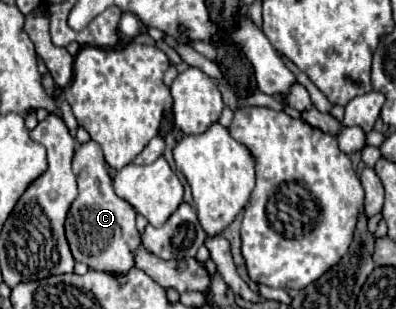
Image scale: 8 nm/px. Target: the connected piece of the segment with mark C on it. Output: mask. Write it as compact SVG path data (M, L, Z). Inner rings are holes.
M89 140L75 150L73 172L77 176L79 194L69 208L65 220L65 236L75 262L83 262L91 270L127 274L135 266L133 250L137 250L137 246L141 244L141 234L135 228L137 212L131 204L121 200L113 192L113 184L105 168L105 158L97 142Z

